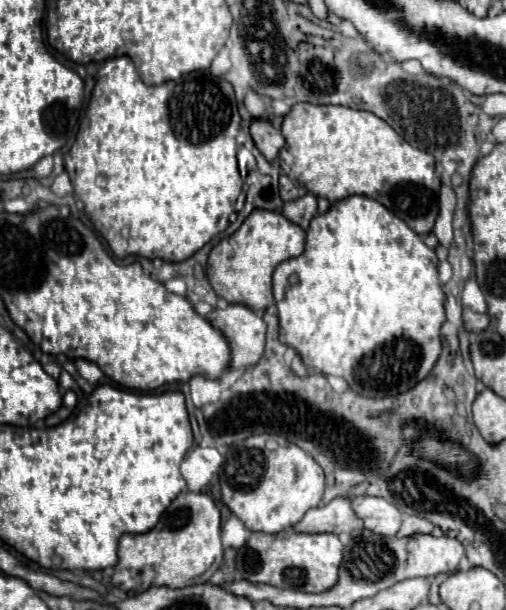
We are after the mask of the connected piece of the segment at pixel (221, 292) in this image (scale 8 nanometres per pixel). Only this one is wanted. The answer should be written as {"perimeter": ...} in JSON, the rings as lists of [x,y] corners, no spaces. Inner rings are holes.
{"perimeter":[[[254,209],[248,219],[240,225],[240,229],[230,235],[228,239],[222,239],[208,255],[208,265],[206,265],[206,277],[214,289],[214,293],[224,299],[226,303],[238,303],[238,305],[248,305],[248,309],[262,313],[272,301],[272,273],[276,269],[276,265],[280,265],[282,261],[296,257],[304,251],[304,243],[306,243],[306,233],[304,229],[300,229],[300,225],[288,221],[282,213],[276,211],[266,211],[266,209]]]}

